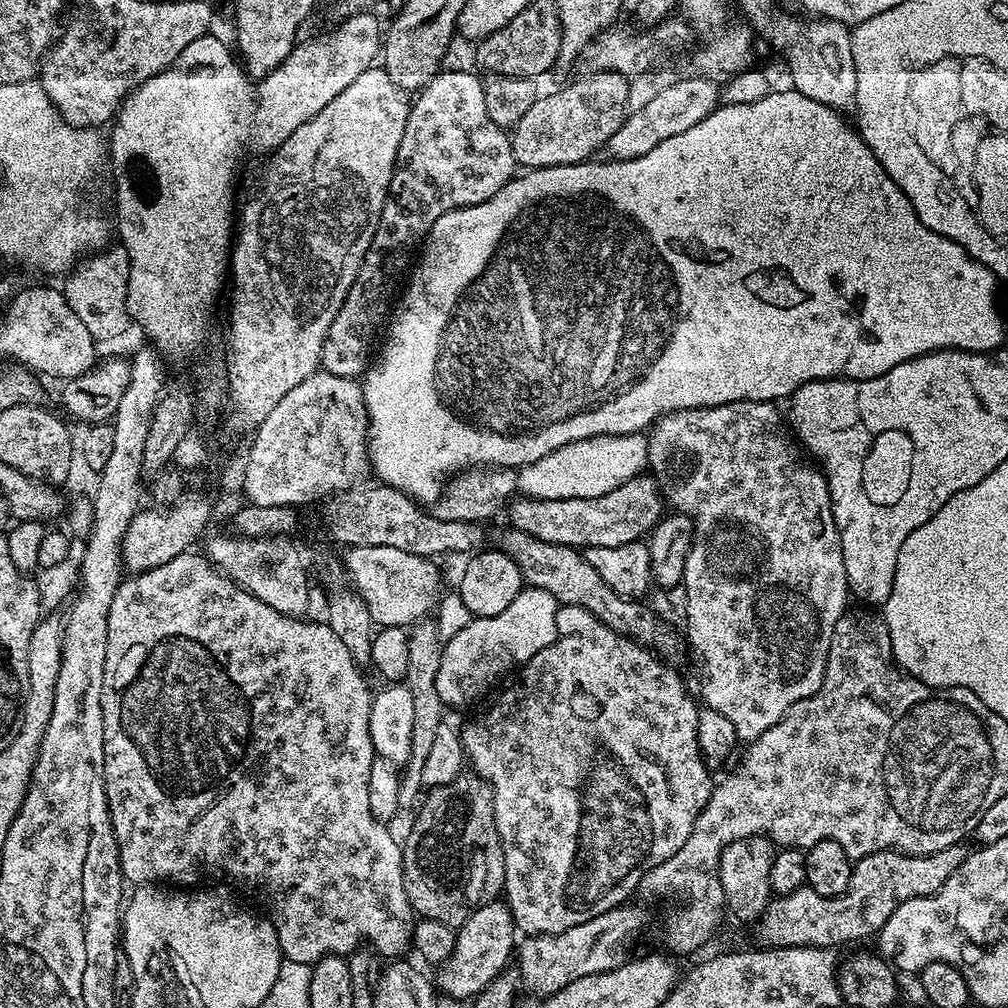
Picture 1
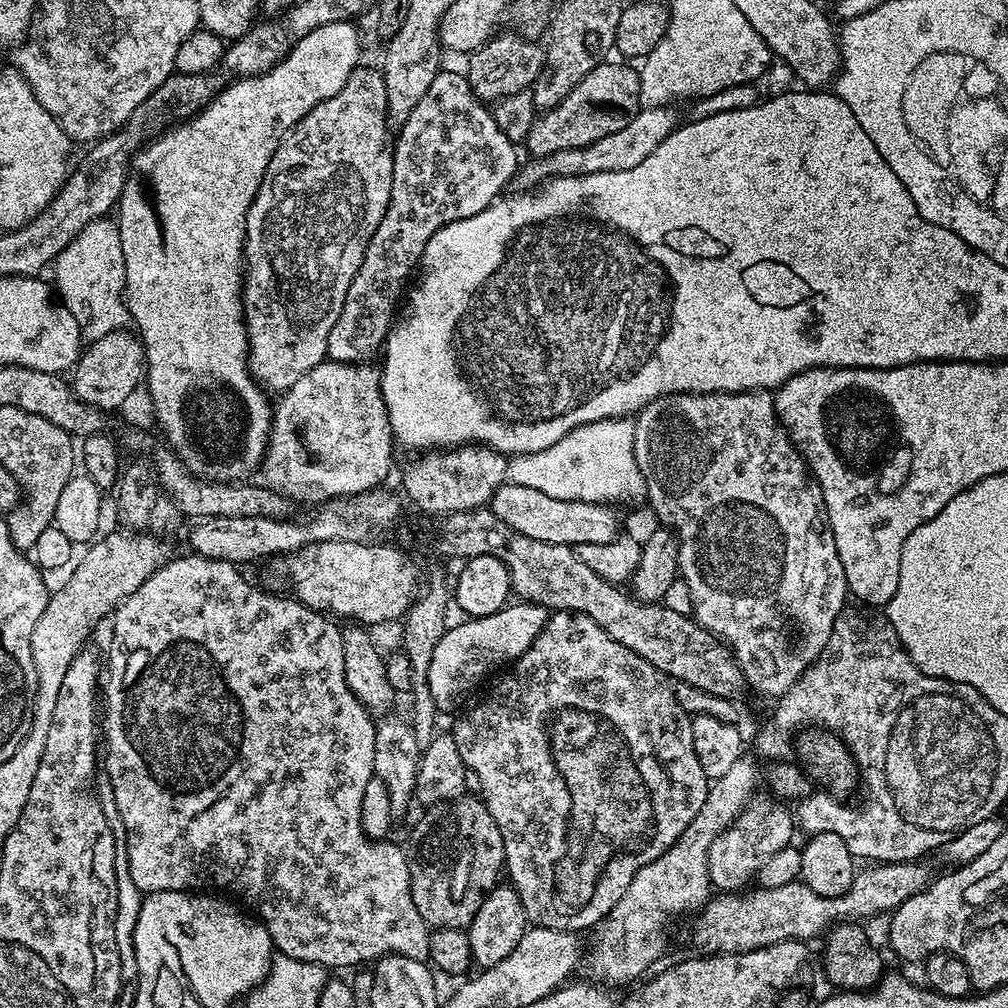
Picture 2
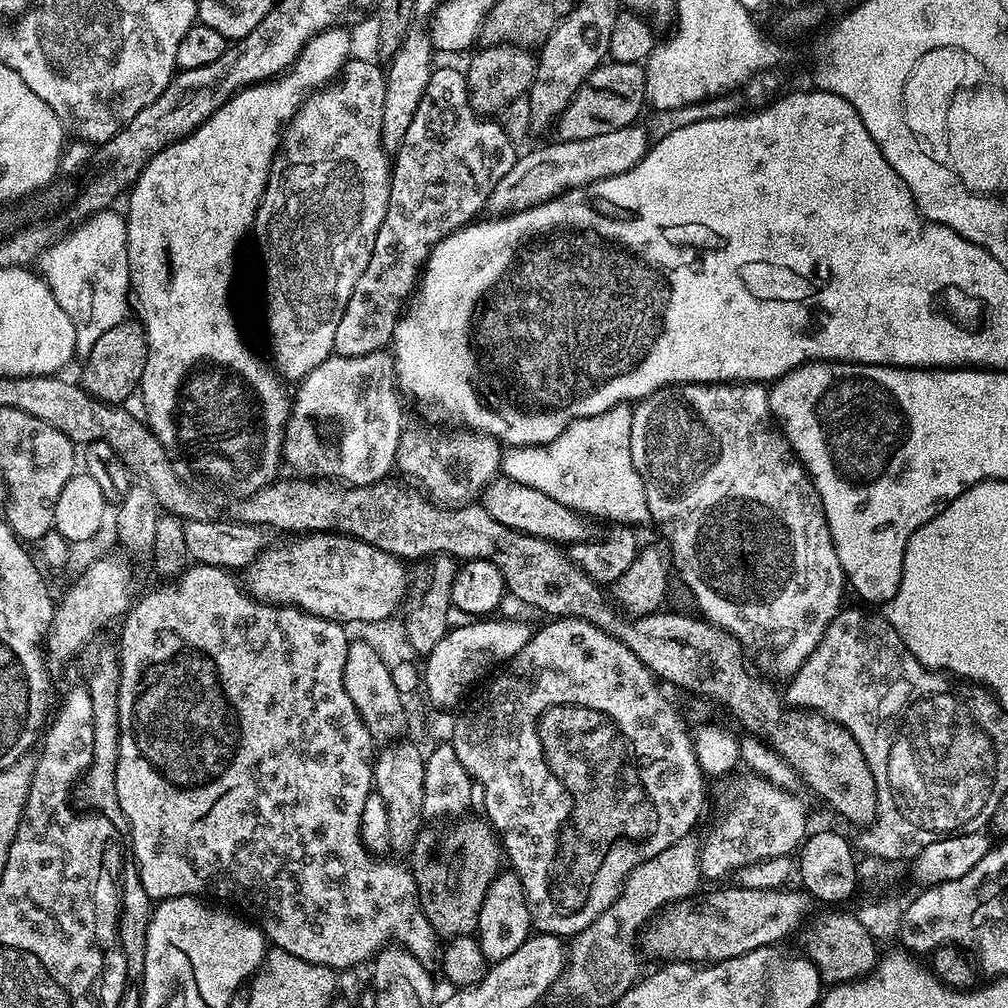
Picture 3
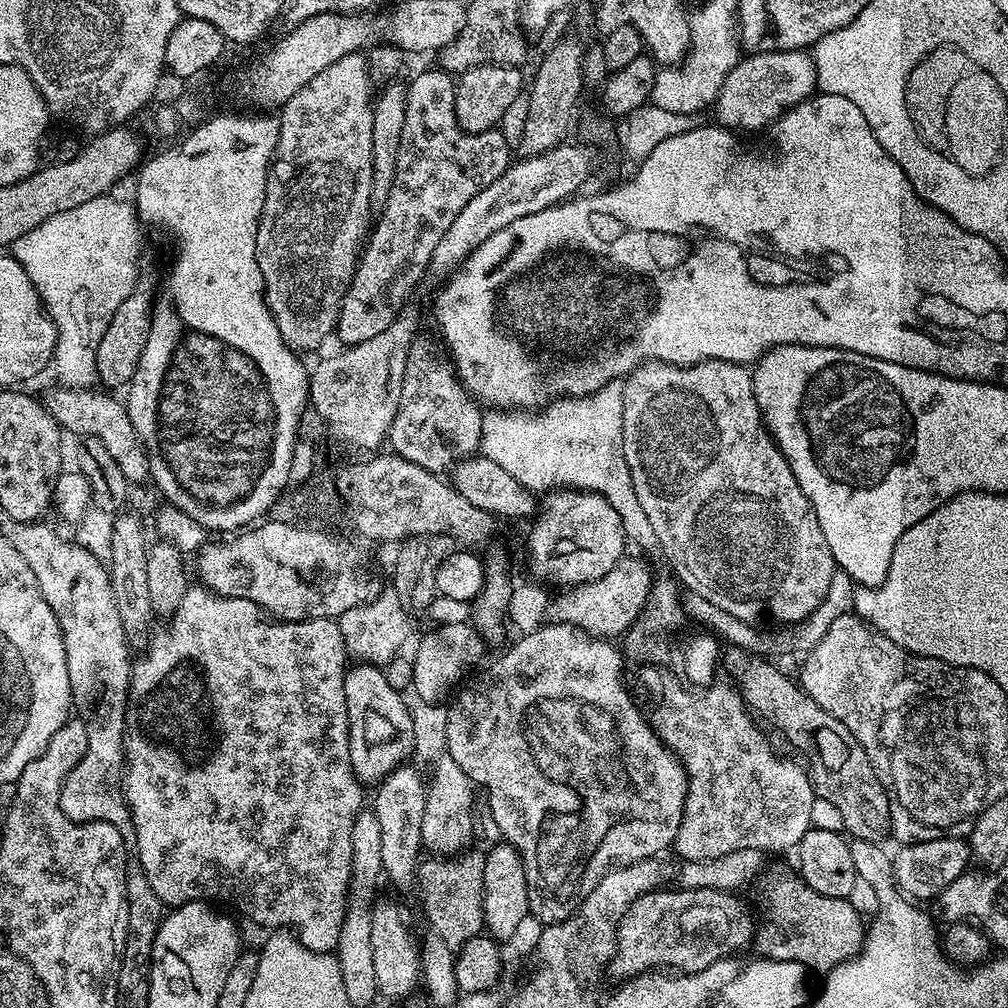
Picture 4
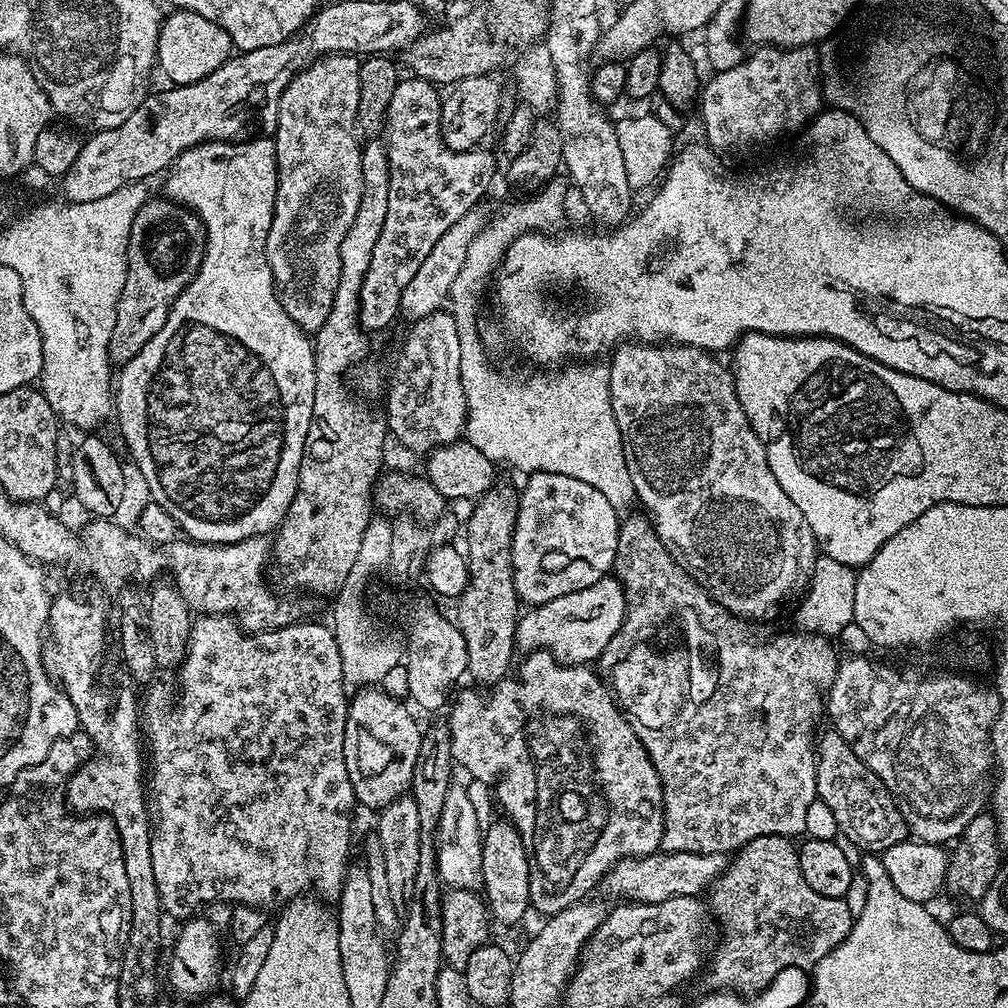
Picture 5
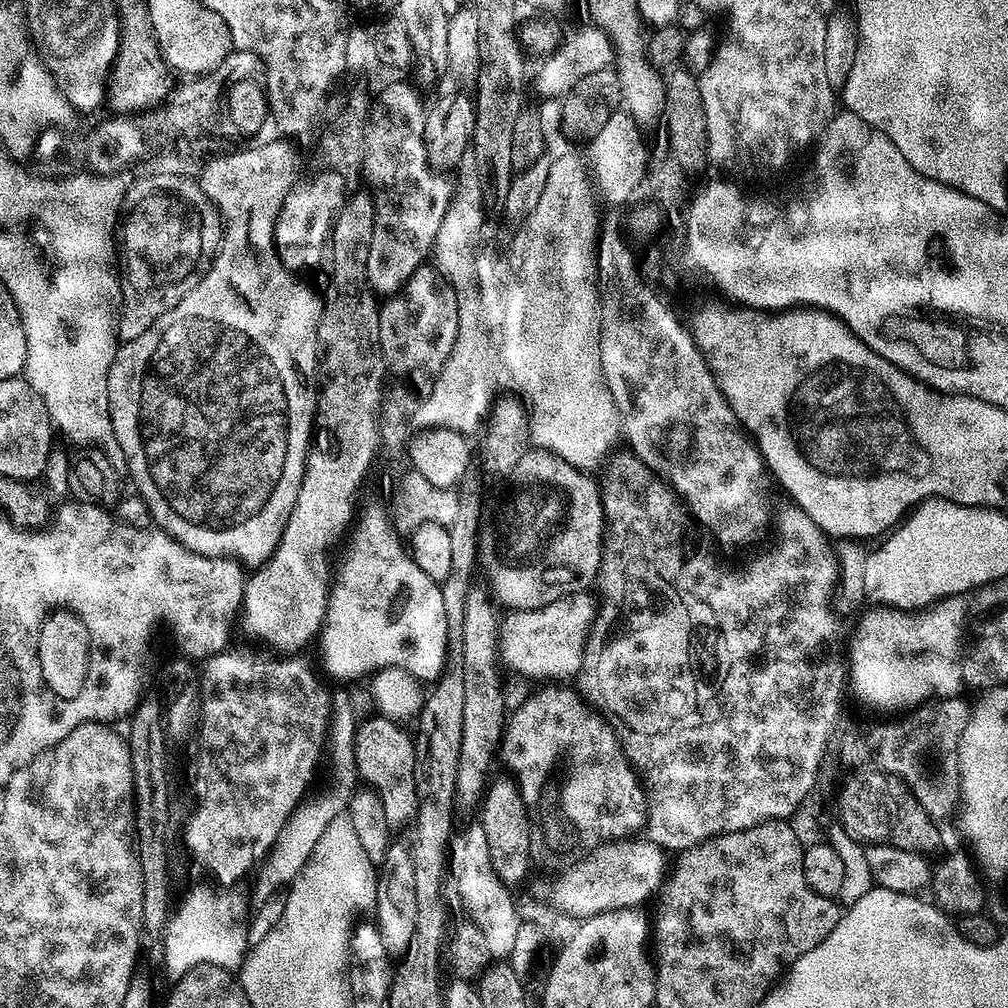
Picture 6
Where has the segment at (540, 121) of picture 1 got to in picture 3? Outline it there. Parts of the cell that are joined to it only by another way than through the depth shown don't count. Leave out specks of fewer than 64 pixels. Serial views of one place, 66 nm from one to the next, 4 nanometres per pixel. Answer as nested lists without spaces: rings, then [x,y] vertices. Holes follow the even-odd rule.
[[[601,63],[579,88],[558,121],[559,137],[581,140],[596,137],[612,129],[631,127],[646,106],[645,67],[641,63]]]

